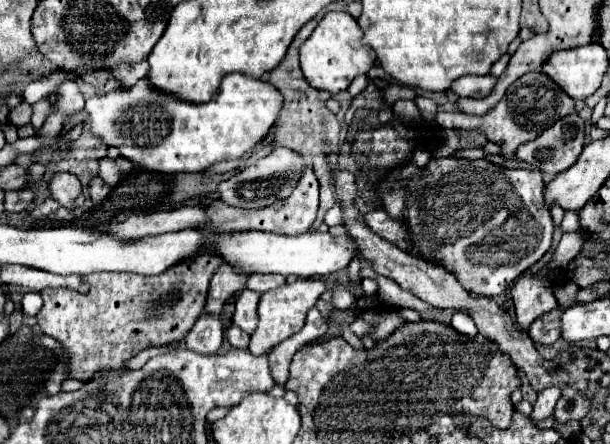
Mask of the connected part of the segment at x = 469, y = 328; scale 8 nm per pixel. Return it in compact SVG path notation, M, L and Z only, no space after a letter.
M456 311L456 313L454 313L454 317L452 317L452 327L454 327L456 331L462 331L462 335L468 335L468 337L472 337L472 335L478 333L472 317L470 317L468 313L462 313L462 311Z

